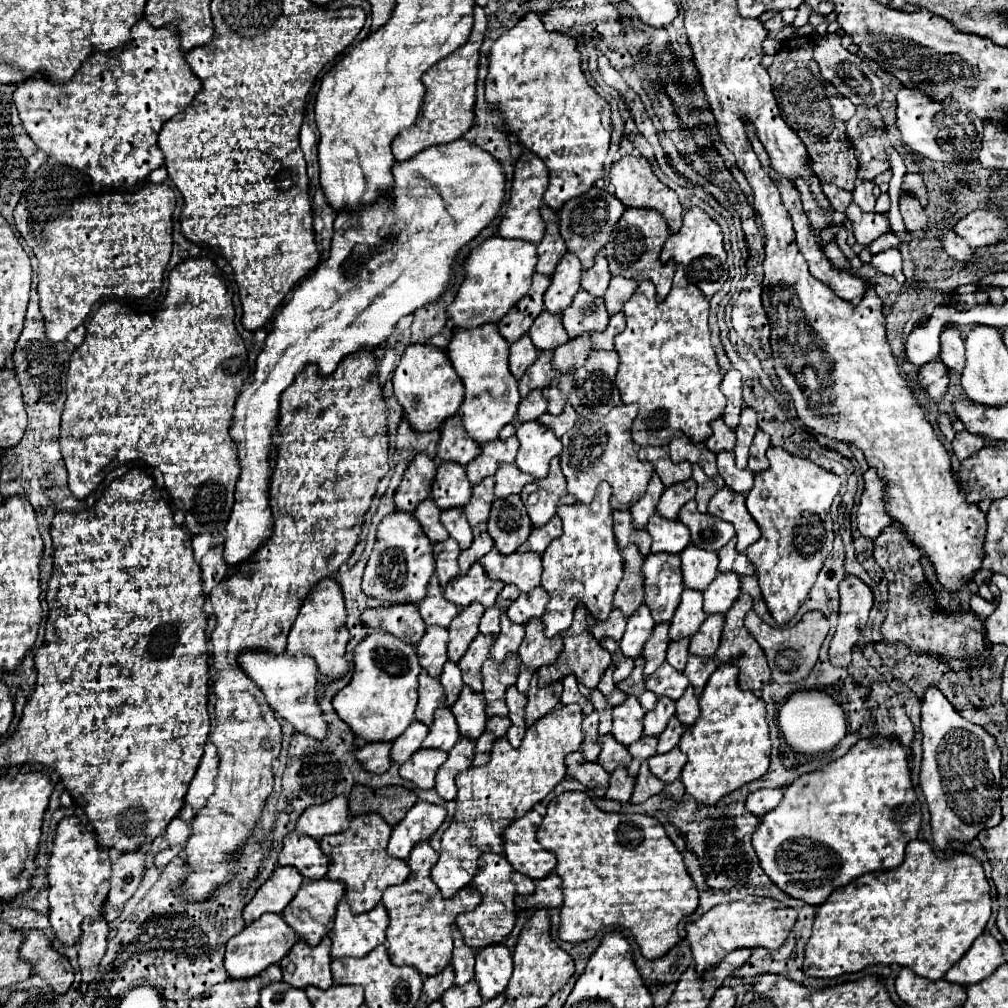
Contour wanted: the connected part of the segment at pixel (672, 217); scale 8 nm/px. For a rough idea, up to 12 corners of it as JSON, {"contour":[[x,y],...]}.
{"contour":[[643,157],[611,165],[625,207],[661,213],[679,231],[683,207]]}

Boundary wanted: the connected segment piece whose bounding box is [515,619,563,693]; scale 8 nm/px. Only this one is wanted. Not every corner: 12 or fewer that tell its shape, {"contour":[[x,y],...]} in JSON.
{"contour":[[541,619],[527,623],[515,685],[527,693],[533,673],[555,663],[561,635],[545,637]]}

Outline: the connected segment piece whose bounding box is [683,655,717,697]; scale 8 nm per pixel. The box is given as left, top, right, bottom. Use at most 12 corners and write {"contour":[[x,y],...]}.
{"contour":[[689,657],[683,673],[697,697],[717,665],[707,657]]}

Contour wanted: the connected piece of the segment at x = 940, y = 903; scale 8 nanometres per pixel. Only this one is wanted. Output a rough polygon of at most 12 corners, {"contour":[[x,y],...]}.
{"contour":[[911,841],[817,907],[803,971],[937,981],[985,933],[985,871]]}

